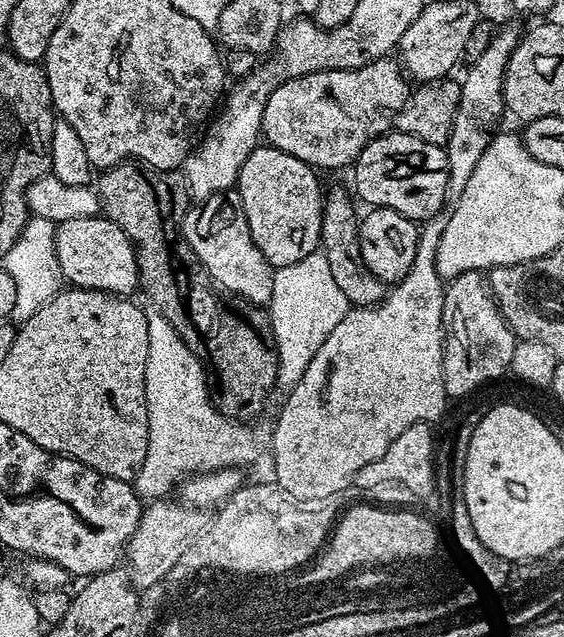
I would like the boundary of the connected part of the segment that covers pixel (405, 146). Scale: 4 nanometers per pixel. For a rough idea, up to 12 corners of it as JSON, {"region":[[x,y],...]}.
{"region":[[391,131],[355,159],[366,207],[415,223],[443,212],[445,148]]}

